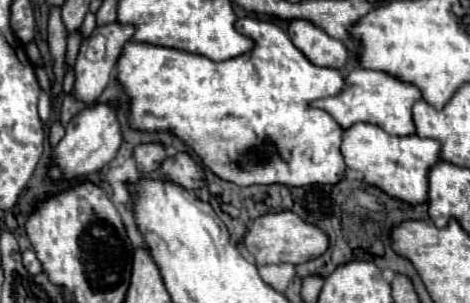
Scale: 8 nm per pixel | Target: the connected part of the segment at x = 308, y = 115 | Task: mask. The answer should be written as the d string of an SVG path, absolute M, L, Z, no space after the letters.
M242 17L236 29L254 41L254 47L226 61L210 61L178 49L128 41L116 63L116 79L130 97L128 125L138 131L168 131L188 145L216 177L238 187L250 185L334 185L344 177L346 165L340 155L342 127L322 109L310 109L310 101L330 97L344 85L342 71L312 65L274 23Z

